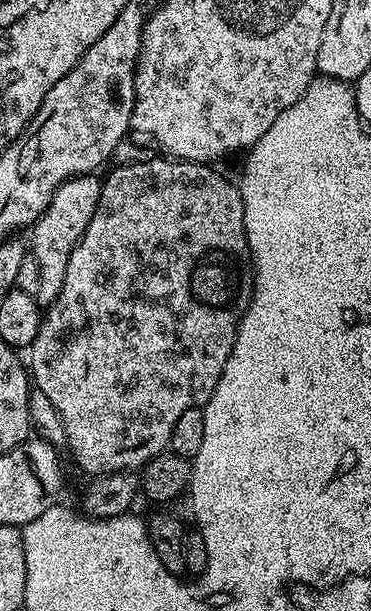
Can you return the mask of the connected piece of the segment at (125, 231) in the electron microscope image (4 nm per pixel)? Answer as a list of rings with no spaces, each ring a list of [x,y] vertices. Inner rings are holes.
[[[146,157],[138,163],[122,163],[114,166],[109,176],[104,176],[95,217],[91,217],[87,233],[83,233],[71,253],[71,261],[67,261],[63,289],[59,289],[59,297],[55,297],[53,304],[42,314],[39,333],[27,349],[27,370],[32,382],[58,410],[66,431],[67,448],[89,477],[110,475],[116,471],[136,472],[169,447],[169,438],[179,417],[192,407],[204,408],[205,402],[215,393],[215,385],[219,385],[219,377],[223,377],[227,357],[233,355],[237,327],[241,324],[242,315],[249,310],[249,300],[253,297],[253,268],[243,221],[240,186],[212,171],[214,168],[208,163],[160,158]]]

